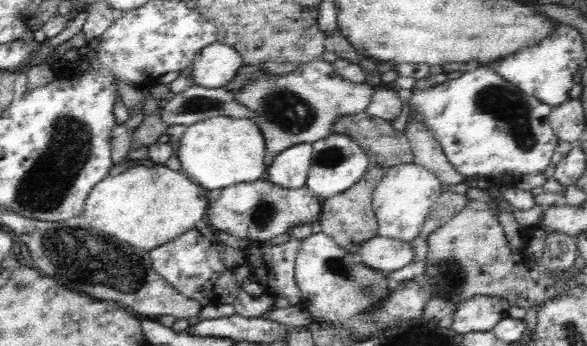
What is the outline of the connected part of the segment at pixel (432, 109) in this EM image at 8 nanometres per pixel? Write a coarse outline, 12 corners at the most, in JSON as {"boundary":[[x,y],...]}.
{"boundary":[[485,66],[413,92],[463,176],[543,174],[553,108]]}

